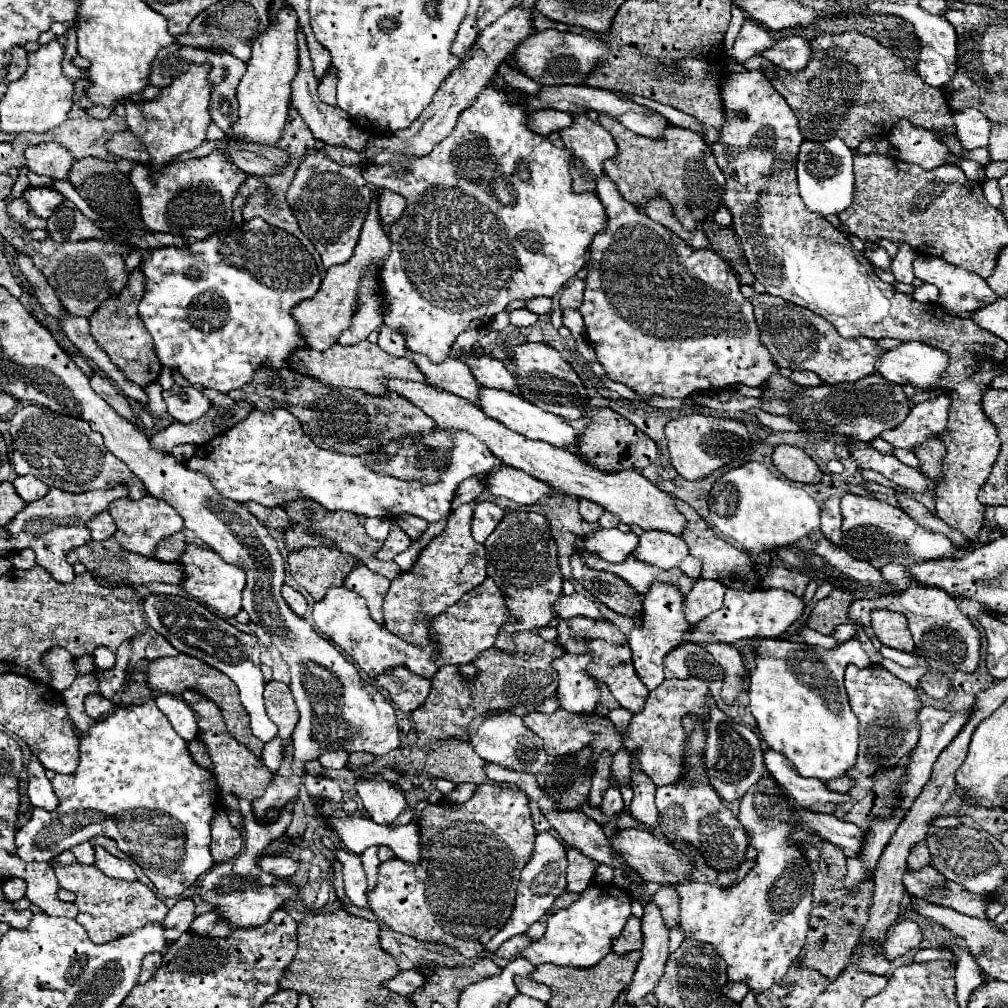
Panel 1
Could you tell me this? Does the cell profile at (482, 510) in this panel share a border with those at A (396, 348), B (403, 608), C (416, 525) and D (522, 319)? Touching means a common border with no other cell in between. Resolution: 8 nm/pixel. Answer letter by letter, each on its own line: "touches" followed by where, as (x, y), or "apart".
A: apart
B: touches (470, 528)
C: apart
D: apart

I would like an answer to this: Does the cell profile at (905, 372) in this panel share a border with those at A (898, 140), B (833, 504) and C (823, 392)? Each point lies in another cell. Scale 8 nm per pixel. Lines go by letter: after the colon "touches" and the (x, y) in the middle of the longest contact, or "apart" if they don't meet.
A: apart
B: apart
C: touches (888, 380)

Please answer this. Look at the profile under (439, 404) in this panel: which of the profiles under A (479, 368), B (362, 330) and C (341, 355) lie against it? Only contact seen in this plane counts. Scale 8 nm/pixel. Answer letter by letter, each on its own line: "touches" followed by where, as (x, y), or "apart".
A: apart
B: apart
C: touches (405, 380)

